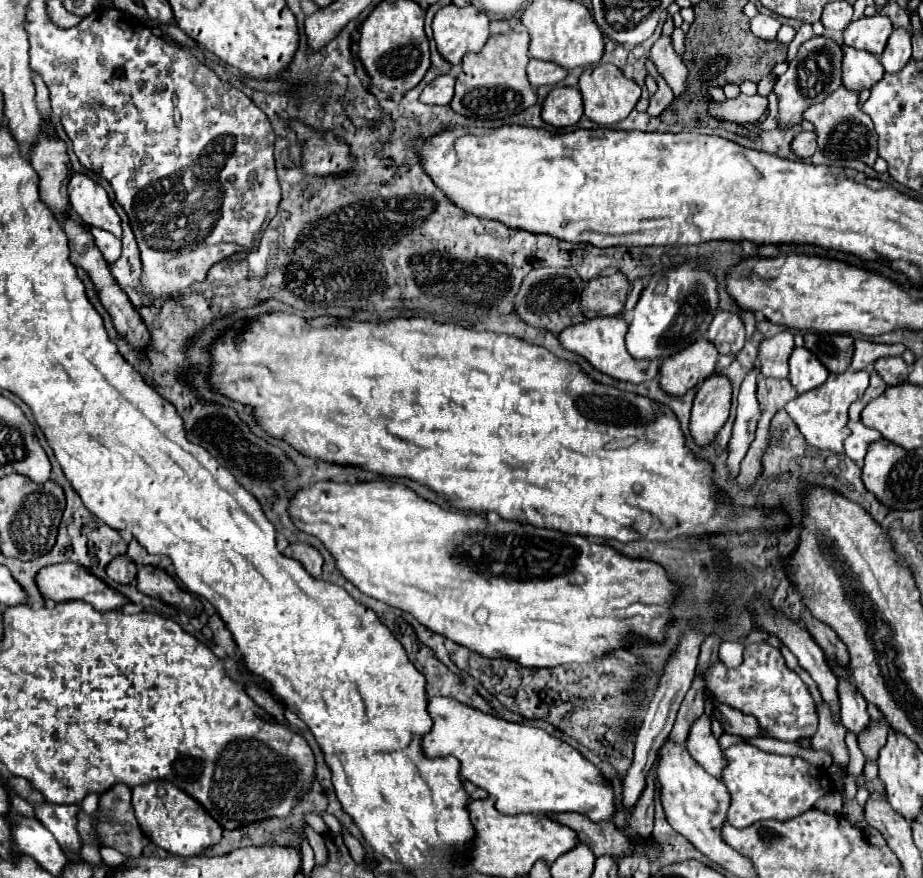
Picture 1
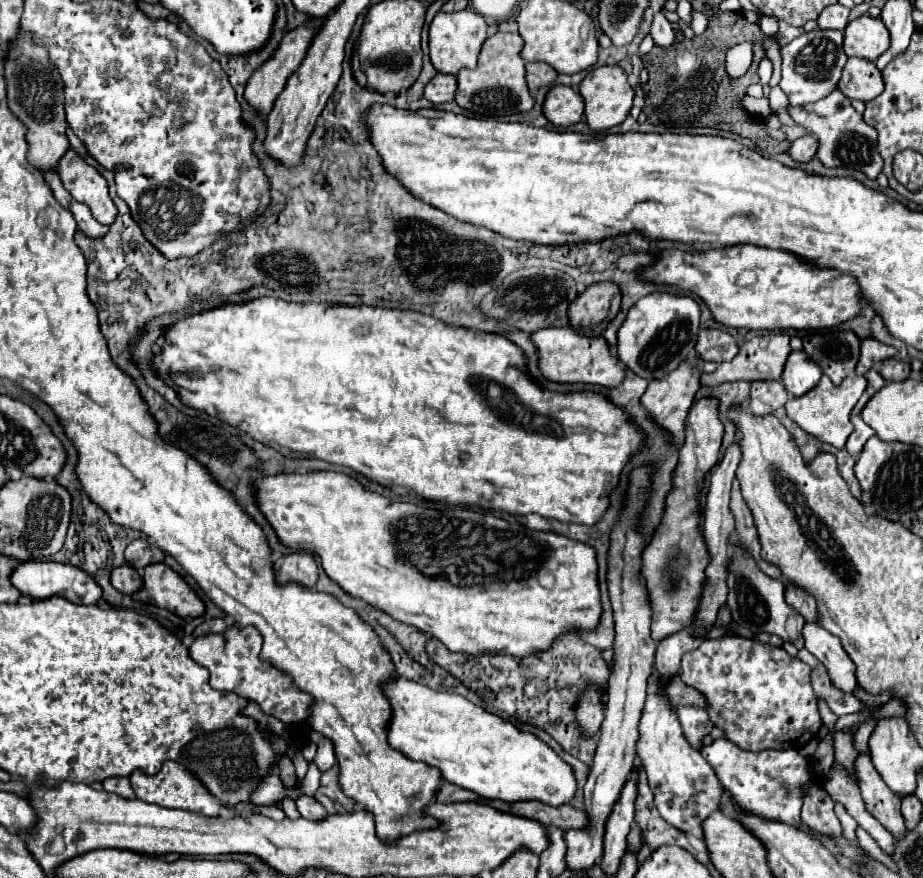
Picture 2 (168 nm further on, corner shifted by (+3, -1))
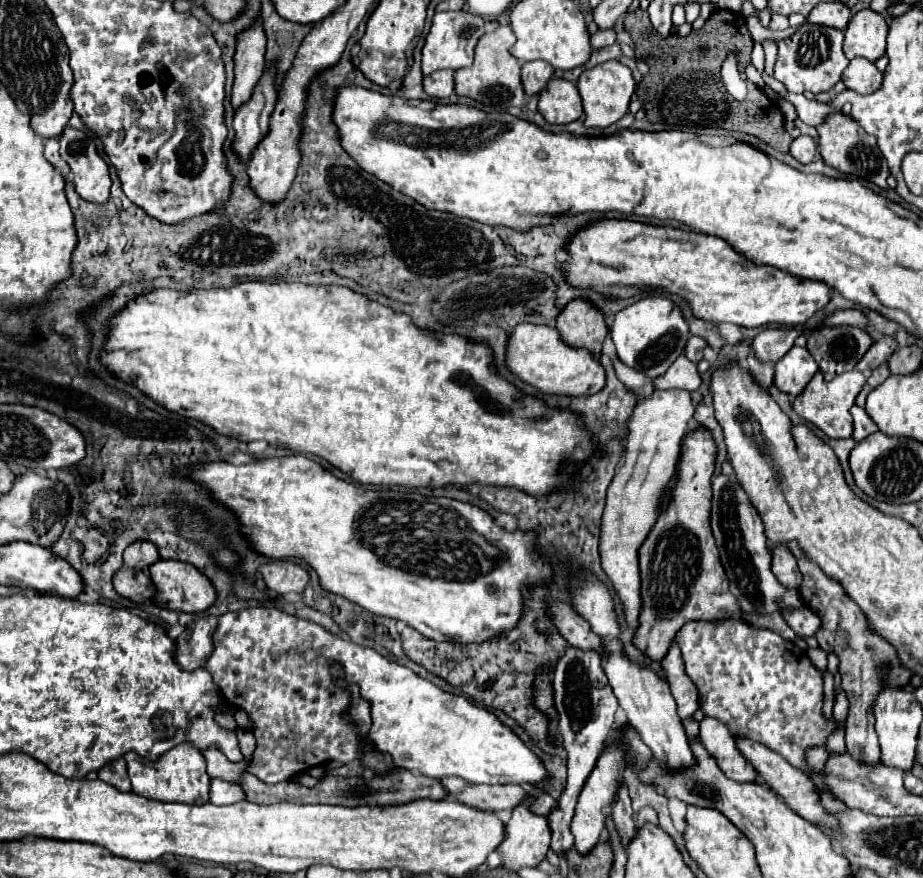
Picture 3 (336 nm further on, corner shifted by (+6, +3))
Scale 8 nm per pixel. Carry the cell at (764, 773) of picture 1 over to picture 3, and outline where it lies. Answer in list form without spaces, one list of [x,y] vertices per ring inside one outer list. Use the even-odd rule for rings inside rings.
[[[705,717],[701,721],[699,741],[717,759],[717,765],[729,779],[757,781],[757,771],[749,765],[749,761],[745,761],[745,755],[739,753],[735,739],[721,721],[715,717]]]

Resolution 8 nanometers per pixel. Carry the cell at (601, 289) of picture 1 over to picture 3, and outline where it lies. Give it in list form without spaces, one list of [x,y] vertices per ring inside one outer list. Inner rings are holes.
[[[589,299],[569,301],[557,317],[555,329],[561,333],[563,341],[573,347],[583,347],[593,353],[601,351],[603,339],[609,329],[603,313]]]

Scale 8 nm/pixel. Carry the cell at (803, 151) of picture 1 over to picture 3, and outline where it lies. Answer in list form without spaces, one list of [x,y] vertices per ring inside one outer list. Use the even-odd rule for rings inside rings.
[[[797,137],[793,143],[791,143],[791,151],[789,151],[799,163],[811,163],[817,155],[817,143],[811,139],[811,137]]]

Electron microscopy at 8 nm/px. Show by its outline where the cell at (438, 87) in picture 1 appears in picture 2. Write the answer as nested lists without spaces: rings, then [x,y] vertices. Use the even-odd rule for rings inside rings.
[[[436,73],[424,89],[424,97],[430,103],[448,103],[454,99],[456,93],[456,75],[442,75]]]

